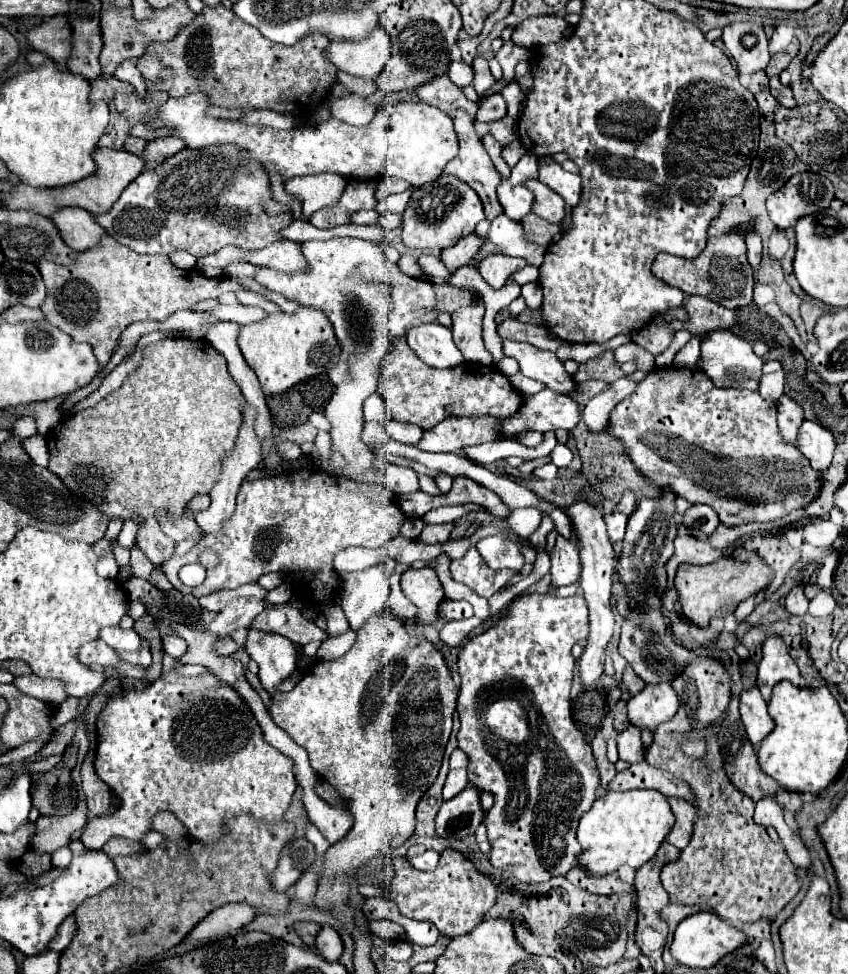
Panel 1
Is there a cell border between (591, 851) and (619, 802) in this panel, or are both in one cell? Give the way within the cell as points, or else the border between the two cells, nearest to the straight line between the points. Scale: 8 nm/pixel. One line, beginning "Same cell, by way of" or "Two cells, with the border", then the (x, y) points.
Same cell, by way of (615, 831)

